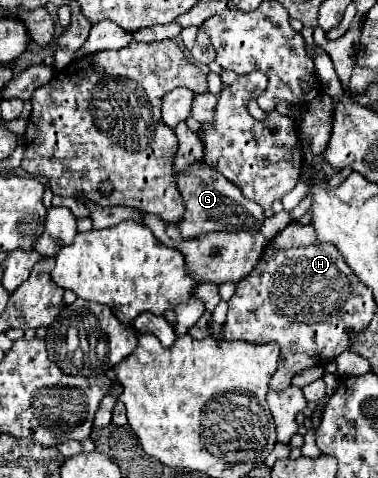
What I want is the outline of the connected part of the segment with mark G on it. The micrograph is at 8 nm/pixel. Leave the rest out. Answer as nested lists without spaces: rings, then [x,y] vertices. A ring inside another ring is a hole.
[[[203,160],[189,164],[183,172],[177,174],[177,188],[185,202],[185,214],[179,220],[179,230],[185,238],[193,238],[213,230],[259,232],[263,224],[263,208],[251,200],[245,200],[245,196],[241,196],[241,190],[235,184],[225,180],[225,176],[217,172],[217,168],[209,168],[209,164],[205,164]]]

